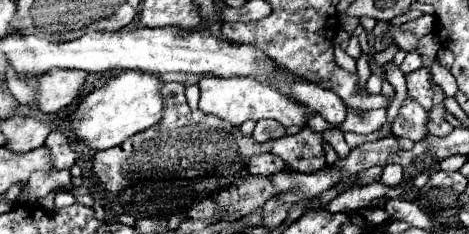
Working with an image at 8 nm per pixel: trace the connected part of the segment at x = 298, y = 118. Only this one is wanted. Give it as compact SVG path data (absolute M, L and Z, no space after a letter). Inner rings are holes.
M202 78L200 80L200 110L206 114L214 114L234 126L246 122L246 120L262 120L262 118L272 118L278 120L280 124L296 124L296 126L306 126L308 118L312 116L310 108L298 106L296 102L280 96L276 90L262 86L260 82L252 78Z

